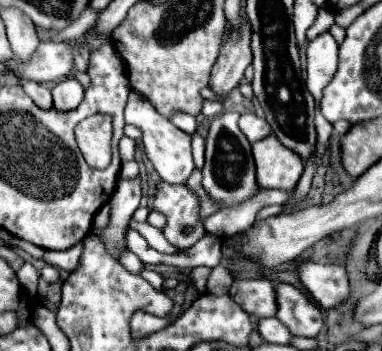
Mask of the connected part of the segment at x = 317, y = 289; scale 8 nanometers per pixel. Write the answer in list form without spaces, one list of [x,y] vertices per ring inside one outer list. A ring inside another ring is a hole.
[[[302,262],[298,274],[304,288],[326,310],[340,306],[350,294],[348,272],[340,264],[322,266],[316,262]]]

